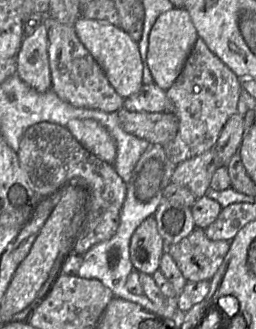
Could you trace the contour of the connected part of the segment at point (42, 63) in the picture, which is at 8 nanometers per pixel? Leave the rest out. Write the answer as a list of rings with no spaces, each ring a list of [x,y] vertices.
[[[43,21],[31,35],[25,36],[16,56],[16,73],[38,92],[51,88],[48,44],[48,28]]]

